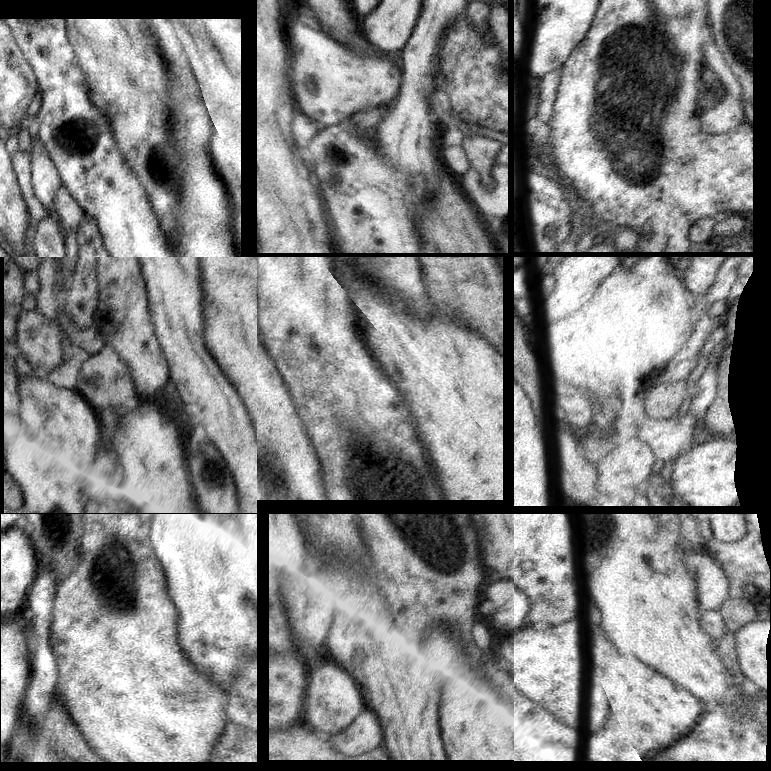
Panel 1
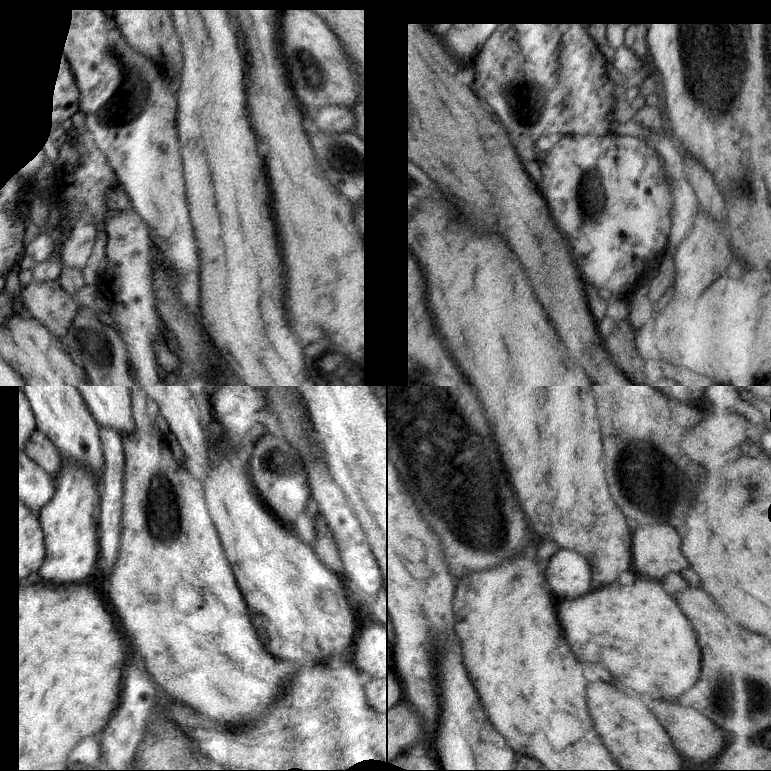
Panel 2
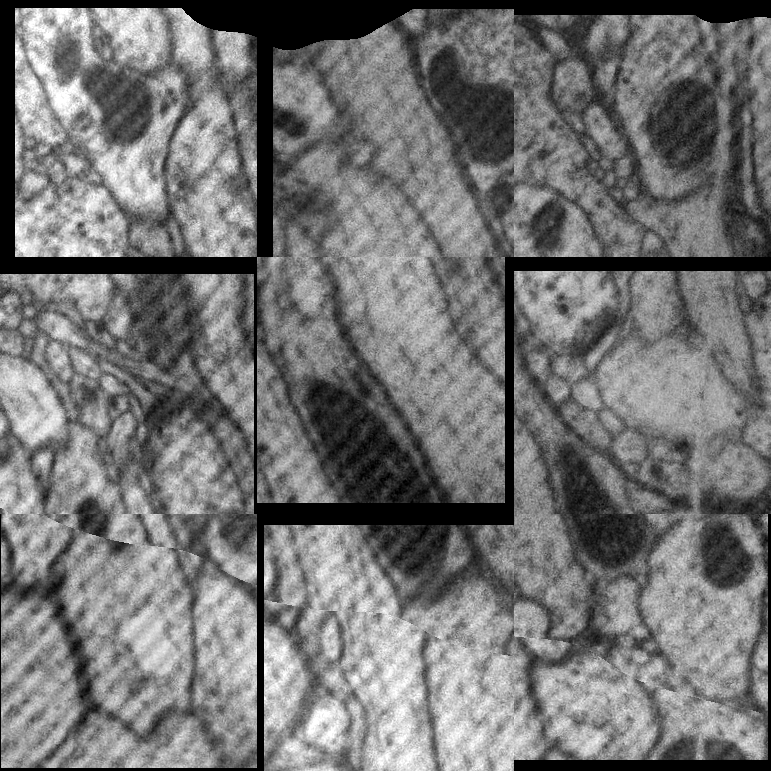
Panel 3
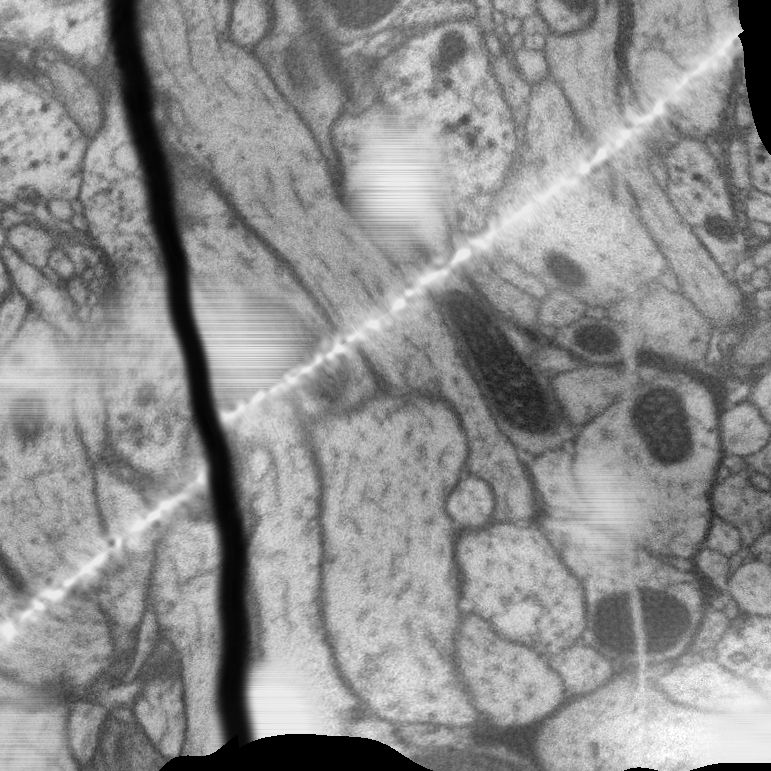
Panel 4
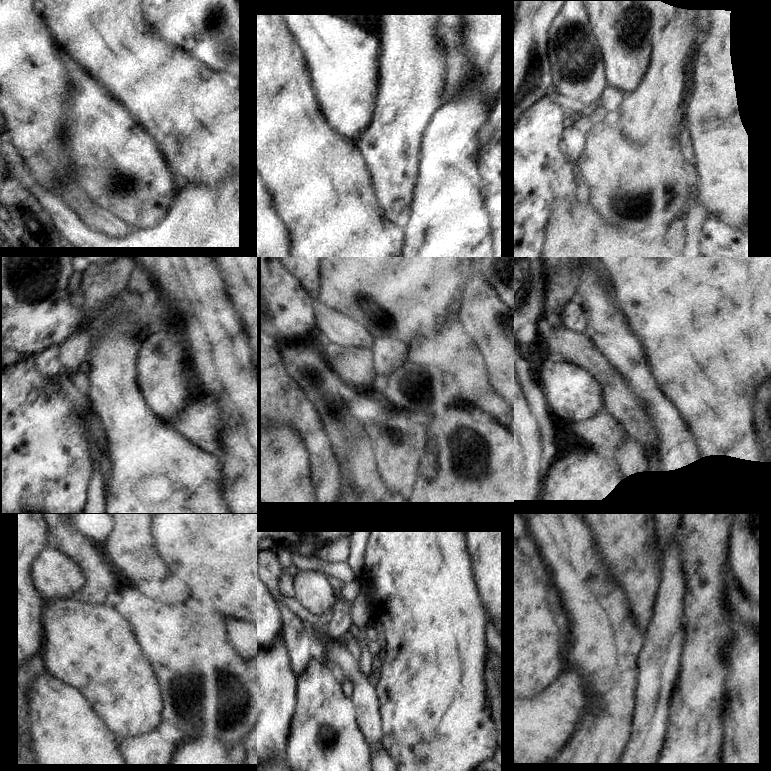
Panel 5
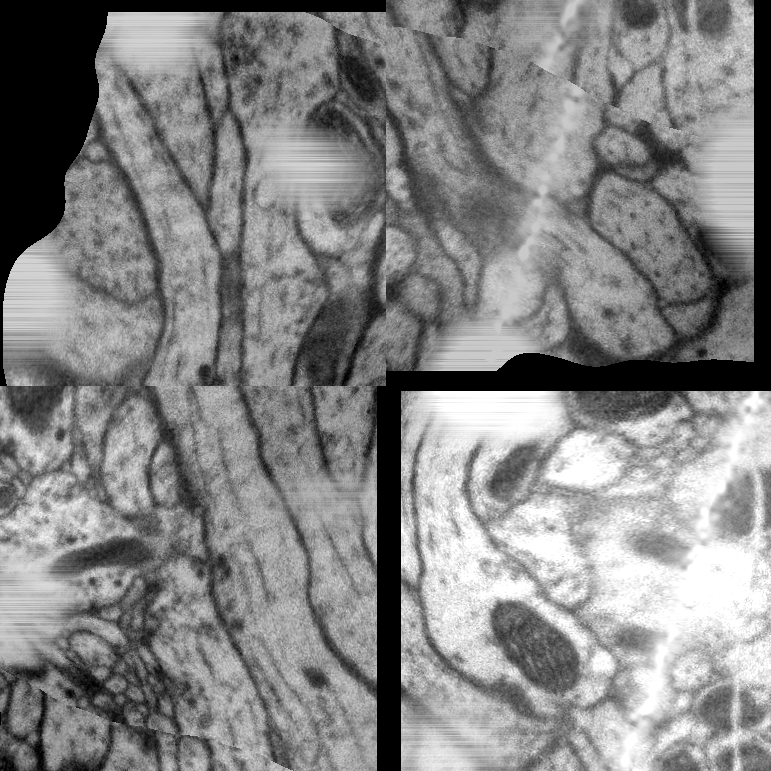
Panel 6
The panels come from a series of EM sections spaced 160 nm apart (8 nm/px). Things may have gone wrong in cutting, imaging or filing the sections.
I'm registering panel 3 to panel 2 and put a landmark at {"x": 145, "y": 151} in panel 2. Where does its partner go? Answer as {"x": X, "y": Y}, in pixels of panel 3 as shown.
{"x": 138, "y": 193}

